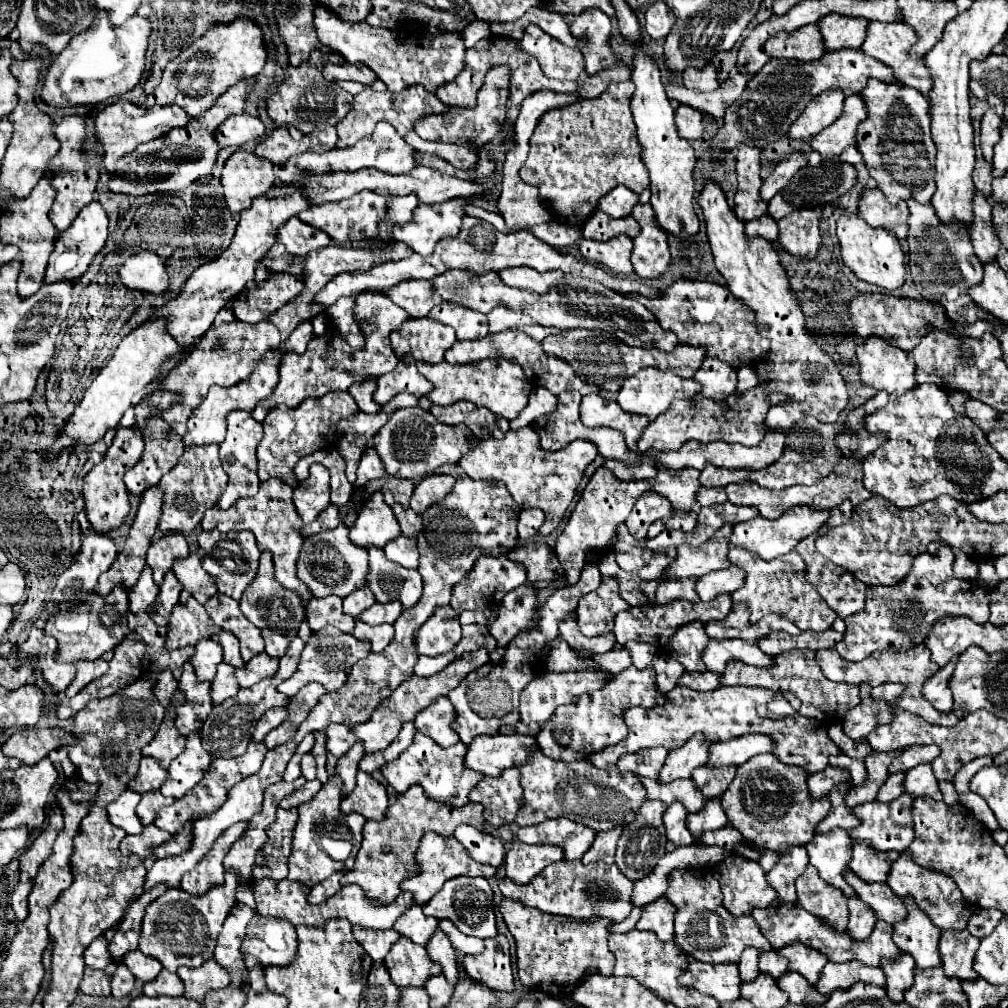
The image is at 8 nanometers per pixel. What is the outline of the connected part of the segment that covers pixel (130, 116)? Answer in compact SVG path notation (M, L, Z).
M119 99L105 109L97 113L97 137L105 145L105 169L109 173L115 173L115 165L119 159L129 155L137 145L147 143L151 139L157 139L165 133L169 133L175 127L185 127L191 123L191 115L185 113L179 105L165 105L165 107L139 107L135 103L129 103L125 99Z

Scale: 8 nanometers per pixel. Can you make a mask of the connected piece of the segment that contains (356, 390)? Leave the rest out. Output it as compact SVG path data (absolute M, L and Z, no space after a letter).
M365 377L363 381L355 381L351 387L349 387L349 393L351 397L355 399L355 403L359 405L359 409L363 413L377 413L381 409L379 403L373 401L373 393L375 393L375 385L377 385L377 379L375 377Z

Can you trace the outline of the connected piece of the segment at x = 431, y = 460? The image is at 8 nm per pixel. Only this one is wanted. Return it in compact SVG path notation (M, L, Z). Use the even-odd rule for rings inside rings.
M419 407L397 409L387 421L387 425L383 425L383 429L379 429L379 433L373 439L373 445L379 457L383 459L387 473L391 477L413 481L431 475L441 465L459 463L459 459L465 457L471 449L475 449L477 443L479 439L469 431L467 425L443 425L429 411L423 411Z

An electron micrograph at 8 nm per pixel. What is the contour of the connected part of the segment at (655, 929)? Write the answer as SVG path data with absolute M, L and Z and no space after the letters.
M661 897L659 901L653 901L647 905L647 909L643 911L635 929L651 931L663 943L673 941L673 913L675 913L675 909L671 909L671 905L667 905L665 897Z

